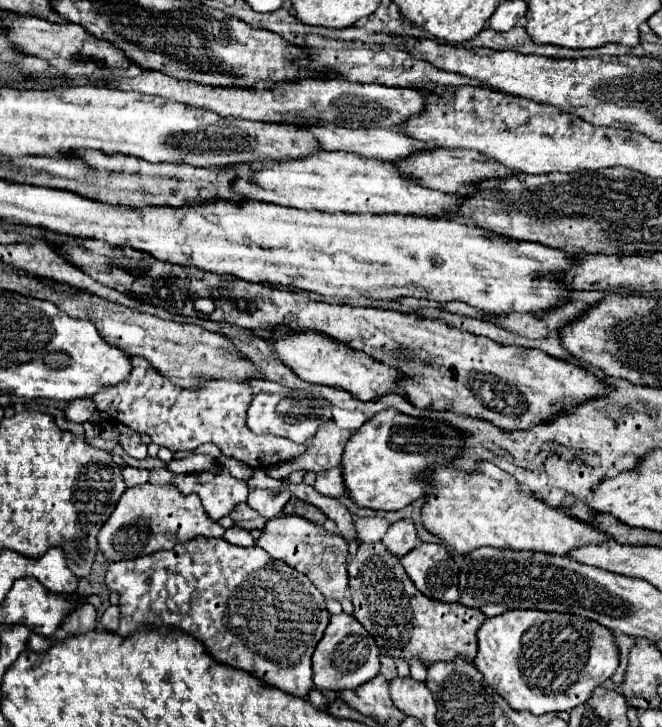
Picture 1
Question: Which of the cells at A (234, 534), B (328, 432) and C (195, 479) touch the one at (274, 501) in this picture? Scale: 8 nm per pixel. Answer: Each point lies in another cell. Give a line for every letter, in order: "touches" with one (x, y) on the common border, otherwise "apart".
A: apart
B: touches (272, 476)
C: touches (248, 491)

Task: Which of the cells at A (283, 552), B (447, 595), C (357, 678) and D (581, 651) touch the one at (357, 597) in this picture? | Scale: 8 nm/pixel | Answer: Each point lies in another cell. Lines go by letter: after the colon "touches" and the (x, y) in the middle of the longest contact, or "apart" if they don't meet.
A: touches (348, 578)
B: touches (420, 590)
C: touches (368, 632)
D: touches (476, 639)

